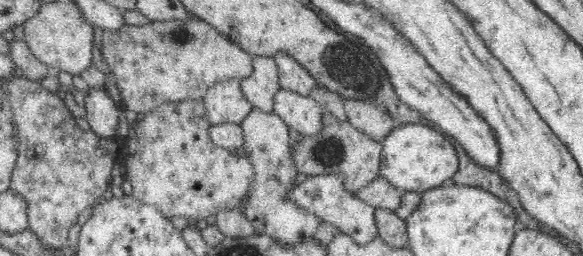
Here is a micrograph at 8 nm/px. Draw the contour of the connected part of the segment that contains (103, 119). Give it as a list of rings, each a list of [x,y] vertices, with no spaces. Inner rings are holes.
[[[91,87],[86,95],[84,107],[90,129],[98,138],[109,138],[116,134],[119,106],[102,87]]]

